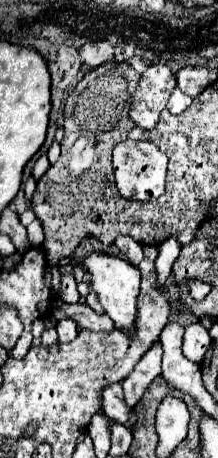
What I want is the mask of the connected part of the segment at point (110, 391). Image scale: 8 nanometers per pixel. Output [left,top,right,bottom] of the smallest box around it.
[103,384,133,428]

